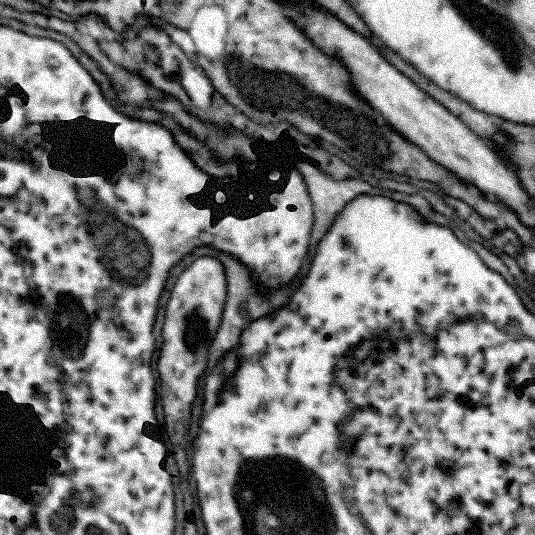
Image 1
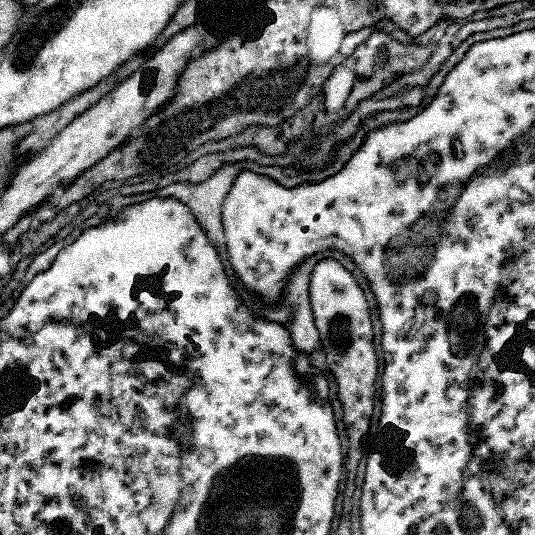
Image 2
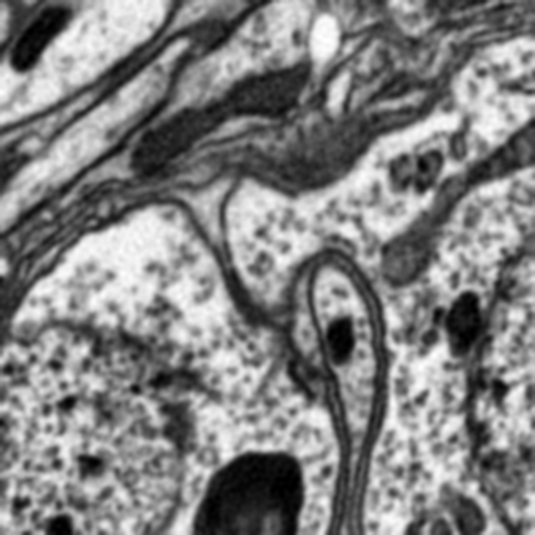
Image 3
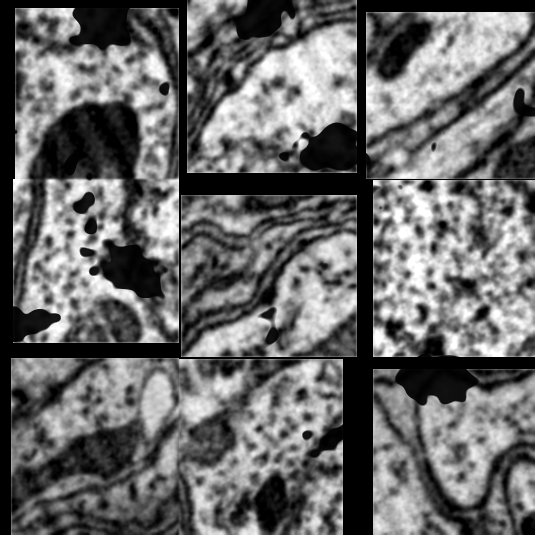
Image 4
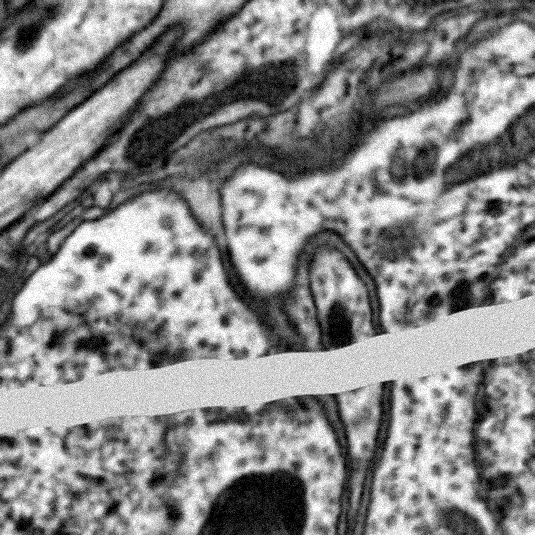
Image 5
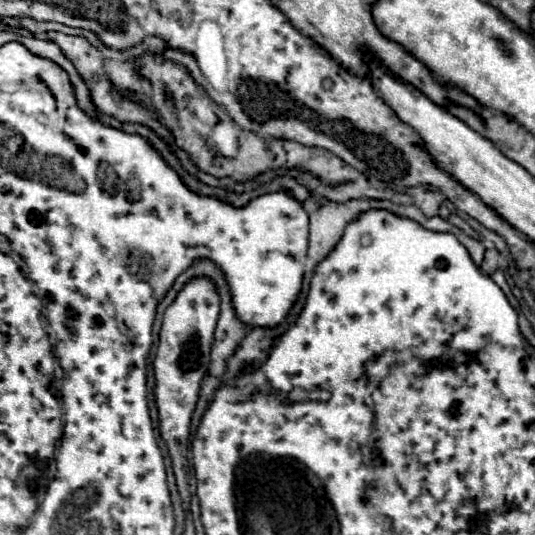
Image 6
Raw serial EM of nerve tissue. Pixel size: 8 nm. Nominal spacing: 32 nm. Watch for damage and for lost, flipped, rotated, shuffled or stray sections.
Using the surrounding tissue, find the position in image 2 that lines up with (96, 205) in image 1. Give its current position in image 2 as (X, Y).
(438, 205)

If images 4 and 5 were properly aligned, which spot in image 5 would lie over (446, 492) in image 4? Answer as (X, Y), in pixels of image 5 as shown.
(248, 276)

